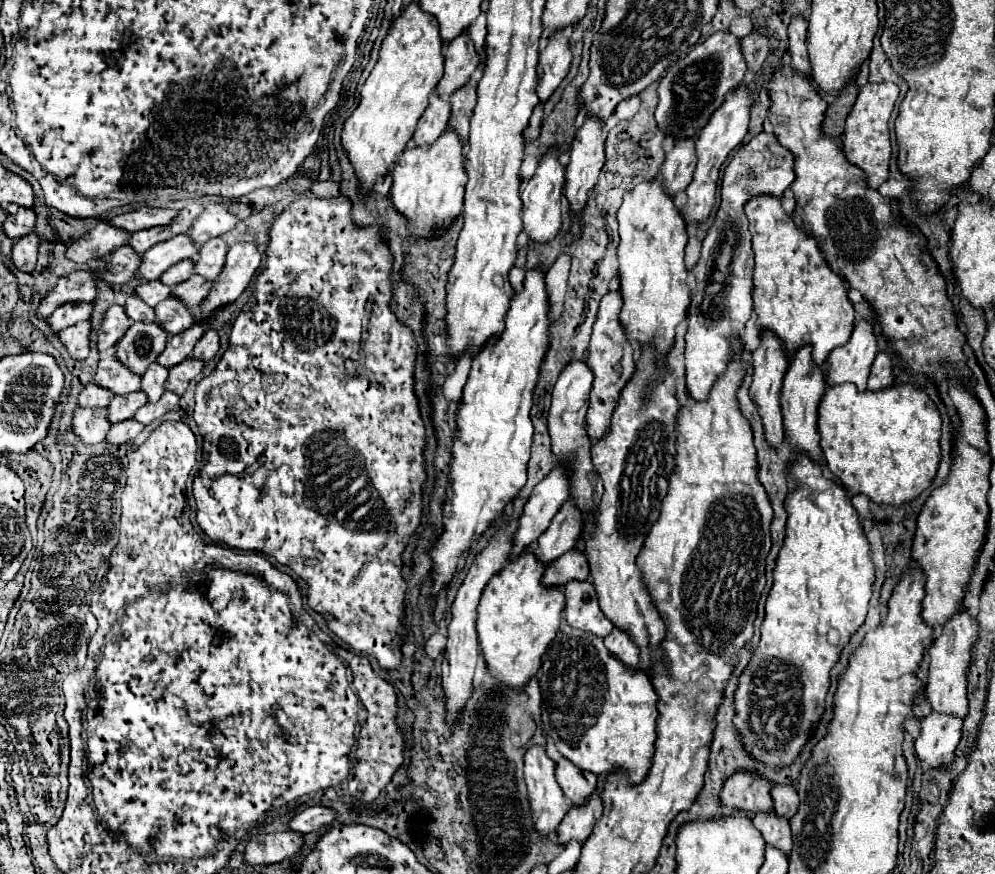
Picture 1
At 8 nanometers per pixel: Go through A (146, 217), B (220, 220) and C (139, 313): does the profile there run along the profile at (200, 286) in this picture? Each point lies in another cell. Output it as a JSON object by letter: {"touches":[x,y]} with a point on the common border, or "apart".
{"A":"apart","B":"apart","C":"apart"}

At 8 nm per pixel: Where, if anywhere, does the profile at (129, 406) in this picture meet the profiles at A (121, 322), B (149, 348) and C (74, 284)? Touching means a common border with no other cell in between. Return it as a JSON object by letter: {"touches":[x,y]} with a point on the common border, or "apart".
{"A":"apart","B":"apart","C":"apart"}

